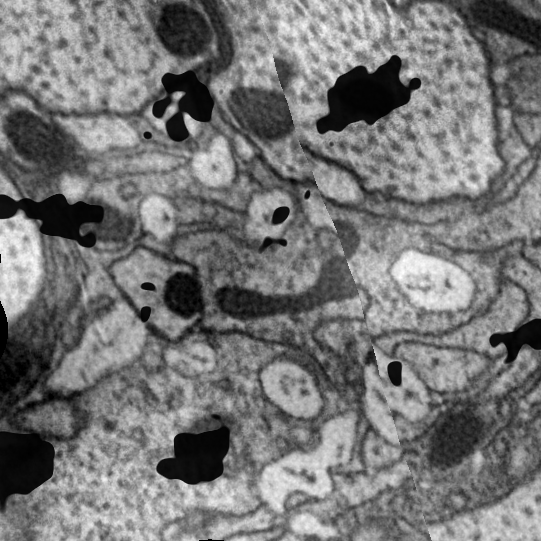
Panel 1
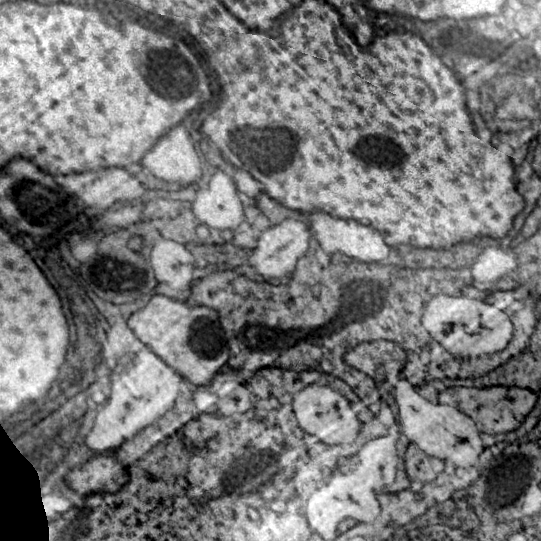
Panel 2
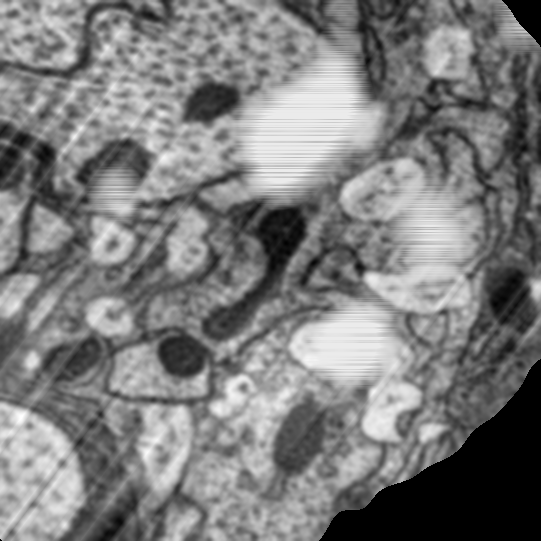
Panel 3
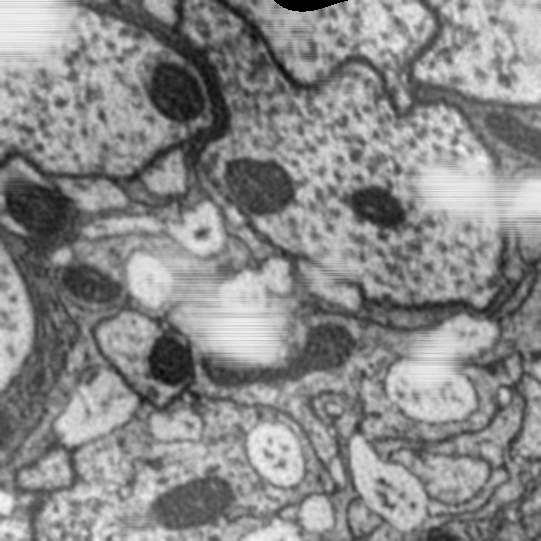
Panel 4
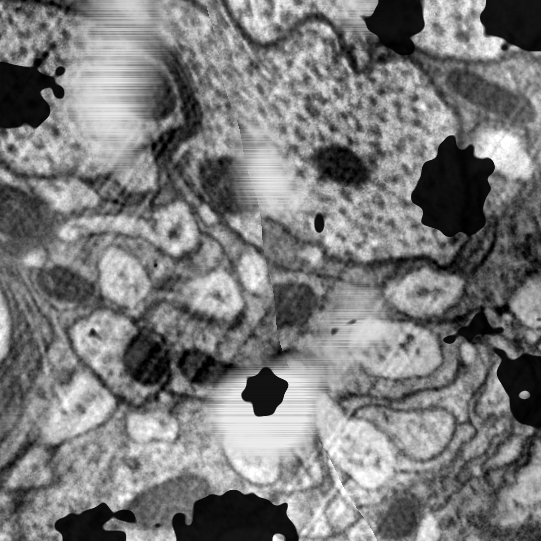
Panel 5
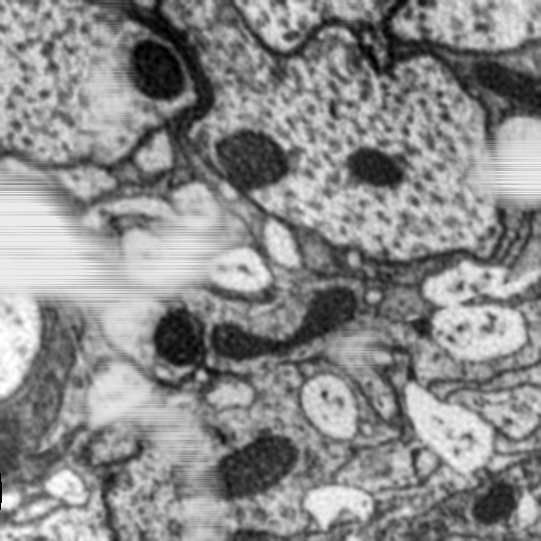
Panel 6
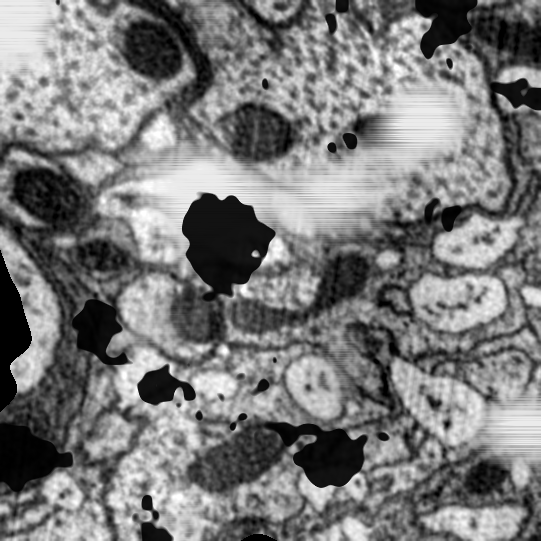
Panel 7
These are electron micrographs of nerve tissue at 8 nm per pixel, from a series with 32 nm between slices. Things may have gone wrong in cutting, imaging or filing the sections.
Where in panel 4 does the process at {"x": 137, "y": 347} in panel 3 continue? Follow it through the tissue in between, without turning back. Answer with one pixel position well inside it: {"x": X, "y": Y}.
{"x": 149, "y": 357}

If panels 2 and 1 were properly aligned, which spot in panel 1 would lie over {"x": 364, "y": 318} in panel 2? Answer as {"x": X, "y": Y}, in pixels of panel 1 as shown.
{"x": 343, "y": 297}

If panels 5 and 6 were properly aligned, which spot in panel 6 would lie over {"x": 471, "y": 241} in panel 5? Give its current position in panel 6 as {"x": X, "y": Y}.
{"x": 508, "y": 231}

